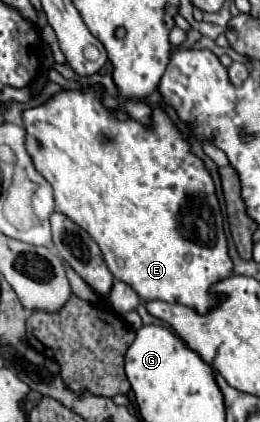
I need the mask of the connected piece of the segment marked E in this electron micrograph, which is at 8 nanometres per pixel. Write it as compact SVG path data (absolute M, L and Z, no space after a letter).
M97 83L97 85L89 85L85 89L61 89L59 93L51 95L45 103L25 109L23 111L23 125L25 125L25 149L35 165L35 169L47 179L47 183L53 187L53 197L55 197L55 209L61 211L63 215L67 215L71 221L75 221L81 229L85 229L95 243L99 245L103 259L109 267L109 271L113 273L115 279L129 283L143 301L151 301L151 299L161 299L167 303L181 303L187 307L197 309L199 313L205 313L207 309L211 309L219 297L209 293L209 287L221 279L225 279L227 275L231 275L233 271L233 263L227 255L227 239L225 239L225 231L223 231L223 217L221 217L221 209L219 209L219 201L217 201L217 193L215 193L215 183L211 173L205 169L205 163L191 153L191 145L189 141L183 137L183 133L179 131L179 127L175 125L175 121L167 115L167 111L163 107L153 109L151 111L151 125L143 125L135 119L117 119L113 109L107 109L103 105L103 93L105 89Z

